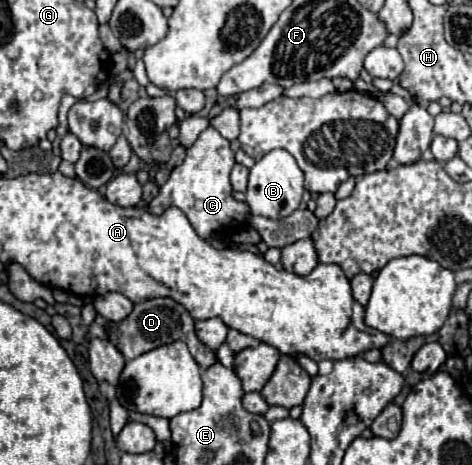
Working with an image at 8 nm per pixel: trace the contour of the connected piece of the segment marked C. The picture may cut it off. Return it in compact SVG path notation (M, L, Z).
M209 126L199 134L195 144L187 148L185 160L171 170L169 180L163 186L159 186L159 194L149 202L147 210L159 216L171 206L179 208L203 240L211 240L213 234L245 230L249 218L249 206L233 198L233 186L229 182L233 164L235 156L229 146L229 140Z

